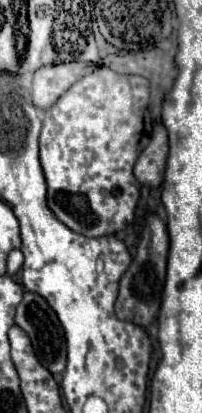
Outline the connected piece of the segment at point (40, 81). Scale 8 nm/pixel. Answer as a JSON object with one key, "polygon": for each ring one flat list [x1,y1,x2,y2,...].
{"polygon":[[53,63,43,65,33,73,31,97,39,109,51,107,77,79,85,75,85,63]]}

